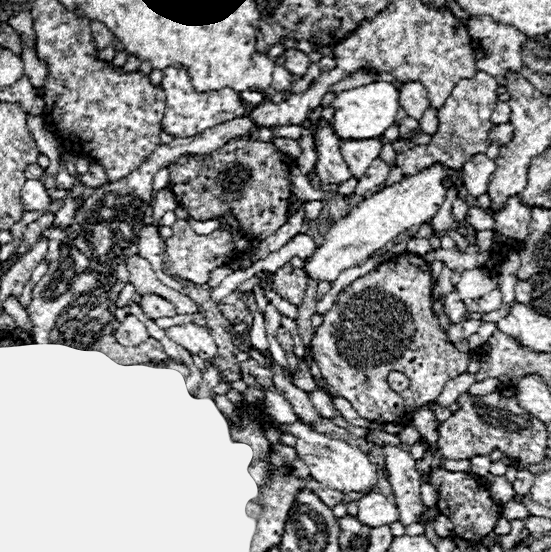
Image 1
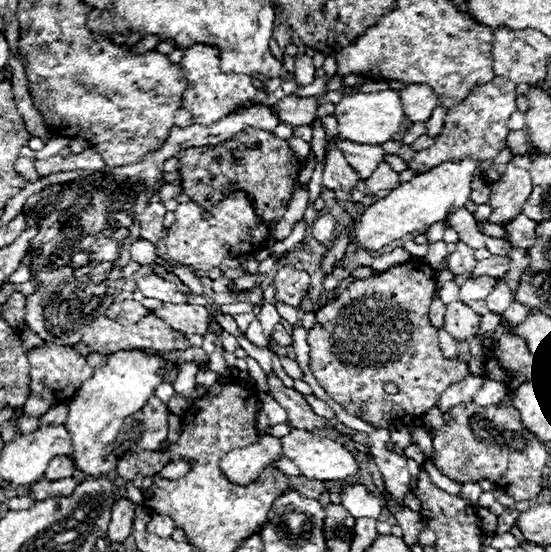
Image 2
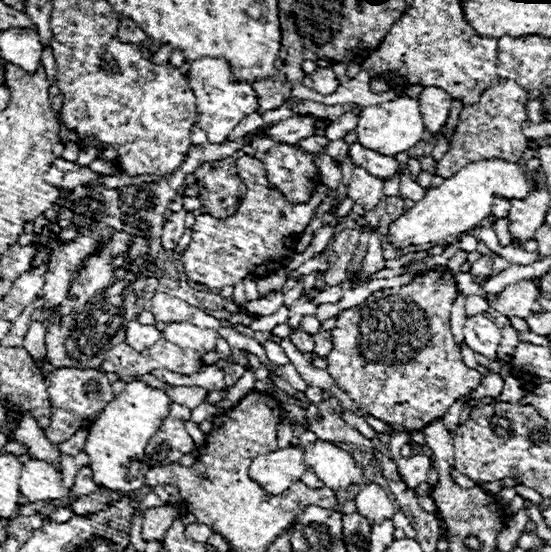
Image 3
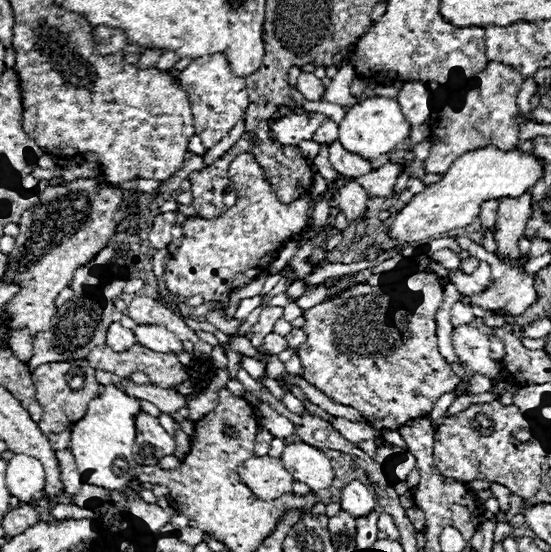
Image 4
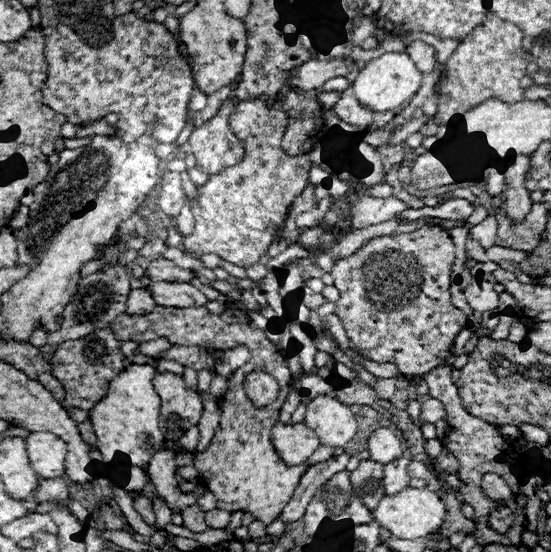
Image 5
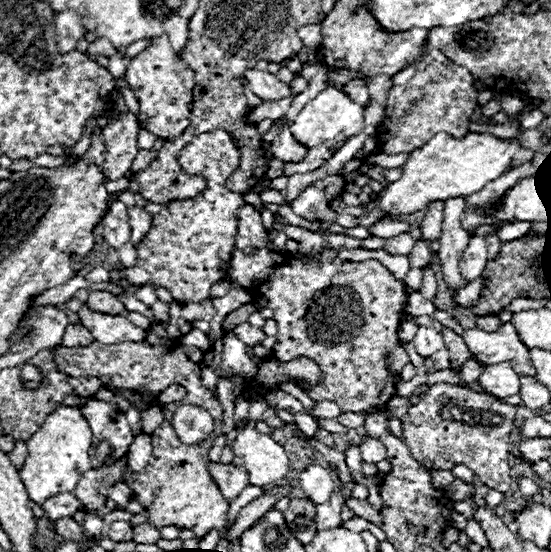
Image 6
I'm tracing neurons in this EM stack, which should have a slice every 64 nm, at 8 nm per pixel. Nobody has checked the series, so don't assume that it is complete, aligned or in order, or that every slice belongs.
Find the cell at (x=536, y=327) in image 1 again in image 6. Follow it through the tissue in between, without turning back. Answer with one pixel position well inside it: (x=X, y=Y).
(x=544, y=329)

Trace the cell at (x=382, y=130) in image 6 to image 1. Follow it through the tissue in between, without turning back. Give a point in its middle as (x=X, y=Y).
(x=465, y=125)

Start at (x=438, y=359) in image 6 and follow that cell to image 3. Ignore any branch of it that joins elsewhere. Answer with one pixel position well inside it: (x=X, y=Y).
(x=493, y=385)

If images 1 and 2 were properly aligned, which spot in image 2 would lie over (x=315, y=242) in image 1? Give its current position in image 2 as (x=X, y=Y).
(x=318, y=242)

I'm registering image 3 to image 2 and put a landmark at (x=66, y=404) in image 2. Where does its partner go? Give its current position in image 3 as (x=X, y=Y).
(x=89, y=425)

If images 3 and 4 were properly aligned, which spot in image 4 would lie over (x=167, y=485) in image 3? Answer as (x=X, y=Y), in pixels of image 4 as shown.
(x=155, y=484)

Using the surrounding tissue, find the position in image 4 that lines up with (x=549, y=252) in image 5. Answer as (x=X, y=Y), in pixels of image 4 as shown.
(x=544, y=309)

